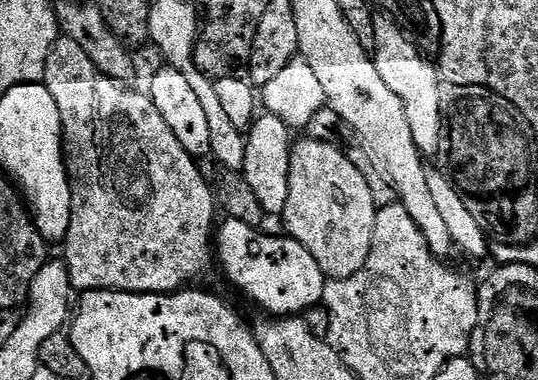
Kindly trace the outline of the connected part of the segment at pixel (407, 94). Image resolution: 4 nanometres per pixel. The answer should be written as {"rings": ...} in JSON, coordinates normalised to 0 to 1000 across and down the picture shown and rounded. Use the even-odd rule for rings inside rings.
{"rings":[[[721,42],[703,45],[697,55],[697,121],[690,134],[693,166],[704,179],[704,200],[749,263],[749,295],[757,295],[757,329],[771,358],[771,379],[792,418],[812,413],[816,389],[816,337],[820,297],[816,295],[816,242],[823,208],[814,176],[805,174],[781,126],[760,103],[760,92]]]}

